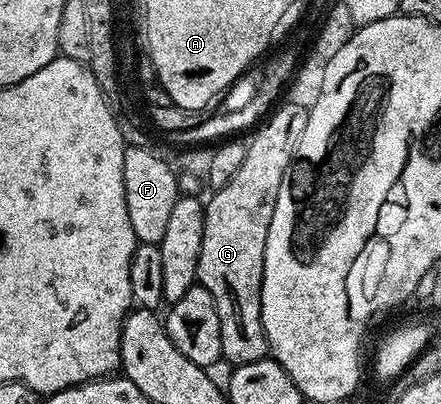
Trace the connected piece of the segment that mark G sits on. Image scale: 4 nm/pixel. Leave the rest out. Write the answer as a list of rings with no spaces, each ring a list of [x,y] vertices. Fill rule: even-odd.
[[[283,103],[267,122],[264,120],[251,133],[256,132],[247,141],[245,160],[237,167],[233,179],[225,187],[214,190],[212,197],[205,201],[205,235],[201,239],[201,259],[197,259],[197,281],[215,300],[217,319],[221,323],[222,360],[228,361],[231,367],[253,363],[269,353],[261,315],[265,239],[269,235],[277,191],[281,191],[281,179],[285,179],[301,131],[305,131],[308,112],[305,106]]]

